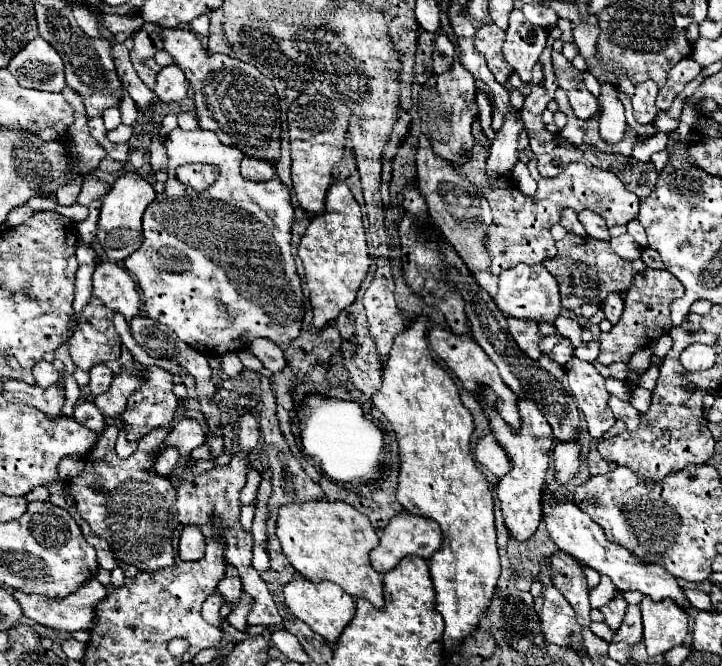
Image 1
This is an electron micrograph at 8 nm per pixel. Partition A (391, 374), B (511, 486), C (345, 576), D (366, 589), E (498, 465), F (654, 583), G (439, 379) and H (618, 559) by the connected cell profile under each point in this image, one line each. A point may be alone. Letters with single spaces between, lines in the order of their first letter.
A G
B
C D
E
F H

